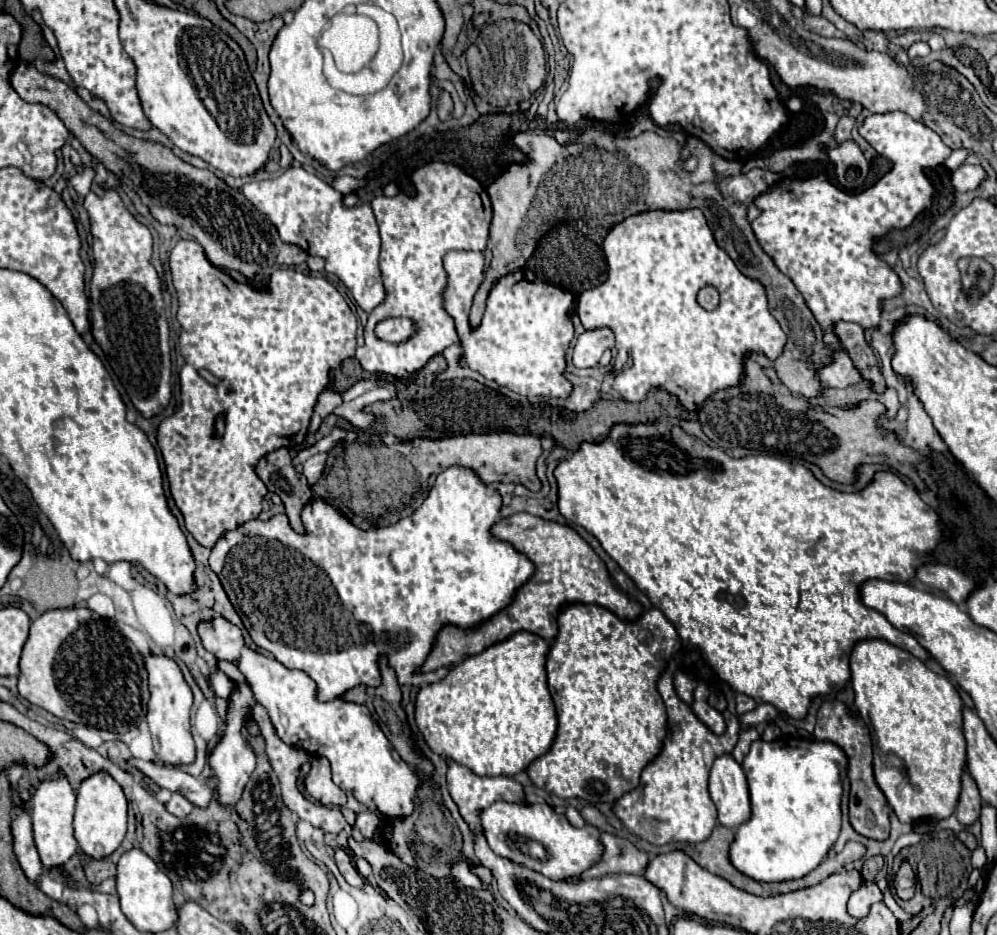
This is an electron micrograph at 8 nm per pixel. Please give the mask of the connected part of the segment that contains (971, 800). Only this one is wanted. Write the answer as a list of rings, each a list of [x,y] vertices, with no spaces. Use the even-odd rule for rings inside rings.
[[[965,772],[963,774],[963,792],[961,792],[955,816],[963,826],[971,826],[979,820],[979,810],[981,810],[979,788],[975,786],[975,780],[971,778],[971,774]]]

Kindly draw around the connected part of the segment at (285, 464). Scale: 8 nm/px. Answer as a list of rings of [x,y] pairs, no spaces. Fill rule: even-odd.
[[[279,448],[263,456],[255,466],[255,472],[265,482],[265,486],[271,492],[277,492],[277,496],[283,500],[289,516],[289,524],[293,526],[293,530],[299,534],[305,534],[305,528],[301,524],[301,510],[313,496],[311,496],[307,478],[299,474],[291,464],[289,450]]]

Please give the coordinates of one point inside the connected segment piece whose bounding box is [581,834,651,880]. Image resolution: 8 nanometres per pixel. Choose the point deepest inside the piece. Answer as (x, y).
(620, 855)

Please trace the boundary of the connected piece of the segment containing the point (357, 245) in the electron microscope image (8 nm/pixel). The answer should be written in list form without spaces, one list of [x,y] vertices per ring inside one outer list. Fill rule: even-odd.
[[[289,168],[283,172],[279,178],[271,180],[261,180],[261,182],[247,182],[239,188],[239,192],[261,212],[267,216],[267,220],[277,228],[281,240],[285,244],[295,244],[303,248],[309,256],[321,256],[325,260],[325,272],[335,274],[353,294],[357,304],[365,310],[371,312],[377,304],[383,302],[385,298],[385,288],[381,282],[379,274],[379,256],[381,248],[381,239],[373,210],[369,204],[353,206],[347,208],[343,206],[343,196],[341,192],[335,190],[325,180],[317,178],[315,174],[303,170],[303,168]]]

